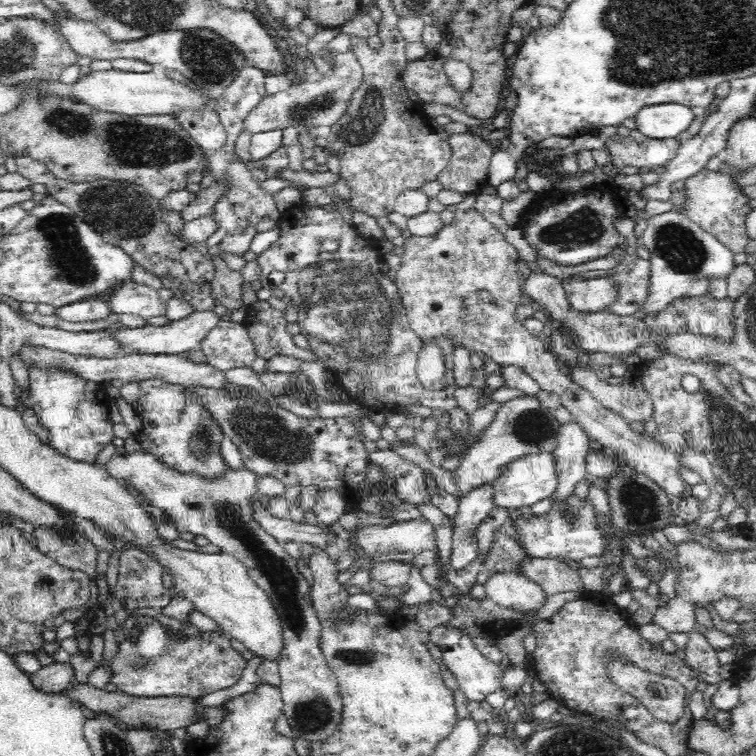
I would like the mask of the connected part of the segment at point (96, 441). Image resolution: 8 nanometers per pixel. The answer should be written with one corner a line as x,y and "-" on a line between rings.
32,368
28,374
29,392
22,392
25,408
31,408
39,418
41,426
48,430
48,444
58,454
75,460
94,464
100,451
114,440
114,428
109,417
110,398
98,400
96,392
100,383
82,380
71,372
55,368

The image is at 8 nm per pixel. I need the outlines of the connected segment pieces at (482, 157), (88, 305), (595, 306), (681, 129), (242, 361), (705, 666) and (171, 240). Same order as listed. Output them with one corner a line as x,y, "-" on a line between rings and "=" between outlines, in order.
478,129
449,134
452,154
437,178
442,190
470,195
479,194
487,185
491,156
496,150
484,136
=
94,296
64,307
58,307
54,314
72,323
92,320
98,322
98,320
108,318
112,314
112,309
109,302
102,300
102,296
=
599,274
561,280
570,305
579,312
602,312
616,299
616,285
=
653,104
644,107
636,116
637,129
644,136
667,139
676,138
690,129
696,114
683,104
=
220,320
200,344
206,363
222,372
248,368
258,358
247,326
234,320
=
692,629
686,632
688,643
685,650
681,653
694,672
698,680
705,681
707,684
719,685
725,679
718,673
721,664
718,661
717,649
708,643
708,638
700,630
=
18,156
15,160
17,172
34,184
44,184
47,194
74,211
92,228
102,235
109,245
123,248
134,263
144,266
158,276
164,288
183,296
195,311
214,311
216,304
209,287
215,276
215,267
204,249
188,244
170,233
161,219
160,204
140,185
122,183
109,179
94,182
75,183
56,178
48,167
29,156

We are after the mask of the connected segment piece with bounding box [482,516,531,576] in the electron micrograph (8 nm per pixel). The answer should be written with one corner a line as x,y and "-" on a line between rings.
508,516
504,524
493,532
490,548
485,551
487,553
483,556
482,568
492,575
498,572
515,572
524,576
522,562
531,557
521,542
520,529
512,516

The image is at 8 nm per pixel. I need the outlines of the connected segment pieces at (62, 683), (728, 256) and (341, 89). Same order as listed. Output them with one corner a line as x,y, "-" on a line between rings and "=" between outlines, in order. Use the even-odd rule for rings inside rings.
51,663
41,666
30,675
32,683
44,692
64,693
68,691
70,682
74,678
74,668
70,663
=
675,210
665,211
649,218
641,244
650,251
650,284
648,284
646,300
640,304
639,308
645,318
660,315
660,312
664,312
676,300
702,298
709,292
712,280
722,280
722,278
727,280
736,268
734,253
729,248
726,248
724,244
718,242
707,232
700,230
699,226
695,226
683,214
679,214
=
351,48
347,52
332,51
332,56
334,56
336,64
324,78
310,83
301,79
285,92
267,94
243,118
241,130
254,135
268,132
276,127
283,130
299,124
306,127
324,125
331,127
345,111
345,104
349,96
359,87
362,69

